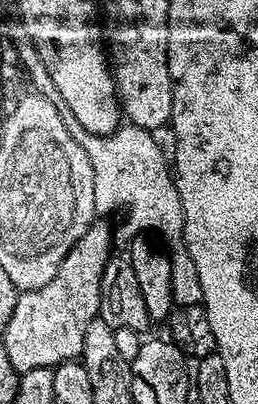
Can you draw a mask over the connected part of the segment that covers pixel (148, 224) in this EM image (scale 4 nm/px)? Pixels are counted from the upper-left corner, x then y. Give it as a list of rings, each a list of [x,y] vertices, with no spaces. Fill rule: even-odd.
[[[69,114],[64,126],[68,134],[72,134],[80,142],[80,150],[88,154],[88,162],[92,162],[92,178],[94,179],[94,210],[95,213],[118,212],[123,208],[126,213],[122,216],[122,225],[116,228],[125,238],[134,238],[139,234],[154,234],[159,232],[162,235],[161,243],[168,253],[172,262],[172,290],[174,291],[174,303],[177,306],[196,306],[202,304],[202,287],[200,286],[200,274],[196,274],[196,262],[186,249],[186,243],[182,241],[182,203],[180,194],[174,185],[171,165],[168,163],[168,156],[162,153],[160,145],[154,141],[155,137],[147,132],[145,128],[138,128],[135,124],[123,123],[115,132],[107,136],[92,134],[76,122],[76,118]]]

